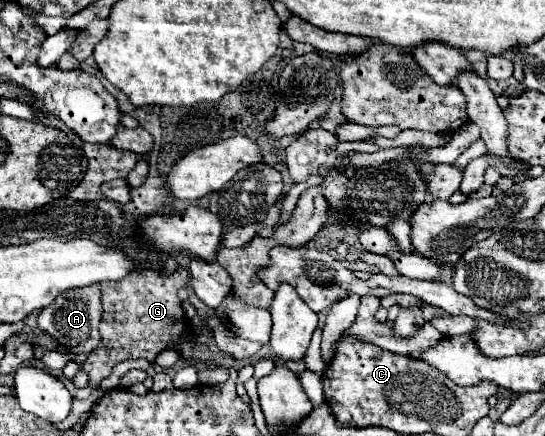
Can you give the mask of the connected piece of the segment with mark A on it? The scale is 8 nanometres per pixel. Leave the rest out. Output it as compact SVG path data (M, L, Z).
M99 284L71 288L59 294L49 308L43 308L39 314L39 328L49 332L61 346L71 354L89 354L99 344L99 320L101 320L101 292Z

